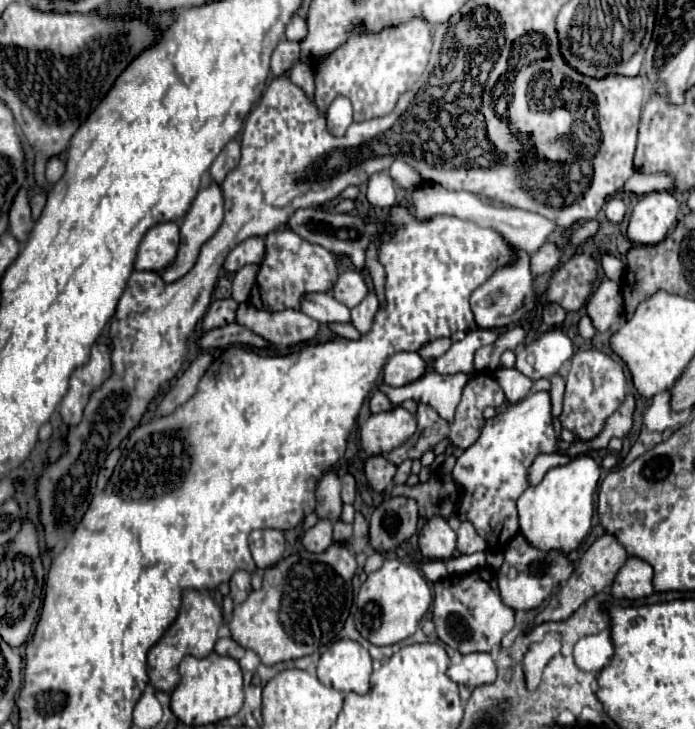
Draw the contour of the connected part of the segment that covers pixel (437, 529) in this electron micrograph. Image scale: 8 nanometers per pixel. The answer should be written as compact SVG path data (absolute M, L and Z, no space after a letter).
M436 515L422 527L418 547L426 559L450 559L456 549L456 533L444 517Z

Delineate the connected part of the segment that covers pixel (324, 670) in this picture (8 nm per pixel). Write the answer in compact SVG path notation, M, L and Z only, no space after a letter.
M352 639L332 643L318 661L320 683L338 691L354 691L364 695L370 689L372 659L368 651Z

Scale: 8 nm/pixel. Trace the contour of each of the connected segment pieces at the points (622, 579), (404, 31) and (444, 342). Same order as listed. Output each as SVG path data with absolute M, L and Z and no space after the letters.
M628 557L616 581L612 585L612 595L618 599L640 599L654 593L652 587L654 569L650 563L642 561L640 557Z
M410 19L408 23L400 23L396 27L384 27L380 33L348 35L344 45L314 63L314 103L324 111L334 97L344 95L352 101L354 121L388 115L398 97L406 93L424 73L430 47L432 33L426 19Z
M434 339L434 341L426 343L418 353L420 353L422 359L434 361L434 359L438 359L440 355L444 355L444 353L450 349L450 345L452 345L450 339Z

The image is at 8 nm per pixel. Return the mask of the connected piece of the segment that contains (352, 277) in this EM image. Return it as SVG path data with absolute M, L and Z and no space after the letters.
M342 271L336 279L336 283L332 285L330 293L334 295L336 301L340 301L342 305L352 309L368 295L368 287L358 271Z

